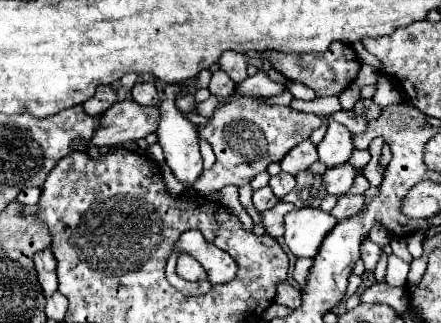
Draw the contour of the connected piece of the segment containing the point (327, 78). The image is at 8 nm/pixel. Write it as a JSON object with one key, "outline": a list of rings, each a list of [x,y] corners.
{"outline":[[[334,41],[326,53],[283,53],[278,51],[267,51],[262,54],[262,58],[272,61],[272,67],[278,69],[284,77],[290,81],[300,81],[314,89],[318,97],[324,95],[340,95],[356,77],[360,69],[360,61],[348,43]]]}

